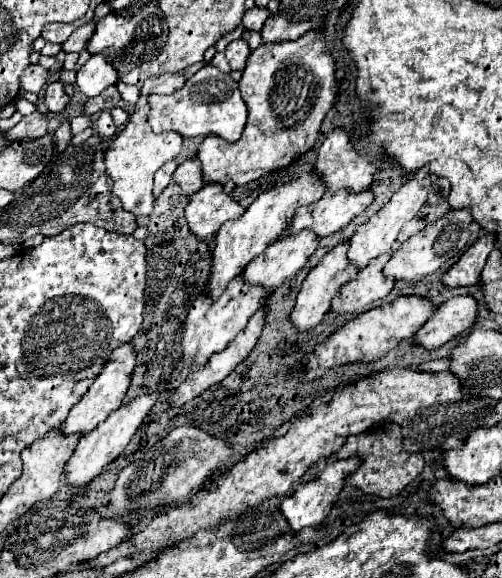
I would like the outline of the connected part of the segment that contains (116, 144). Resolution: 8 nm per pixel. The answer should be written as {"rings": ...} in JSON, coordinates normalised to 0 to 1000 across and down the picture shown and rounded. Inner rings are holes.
{"rings":[[[279,166],[271,183],[267,183],[263,204],[255,208],[255,215],[239,228],[239,235],[223,246],[223,253],[211,260],[211,273],[207,273],[211,301],[227,311],[227,339],[235,339],[243,346],[243,356],[255,367],[267,367],[271,374],[303,367],[303,353],[307,353],[303,308],[307,308],[307,298],[359,266],[363,242],[367,242],[351,228],[307,232],[295,208],[291,208],[295,194],[299,194],[295,170]]]}

